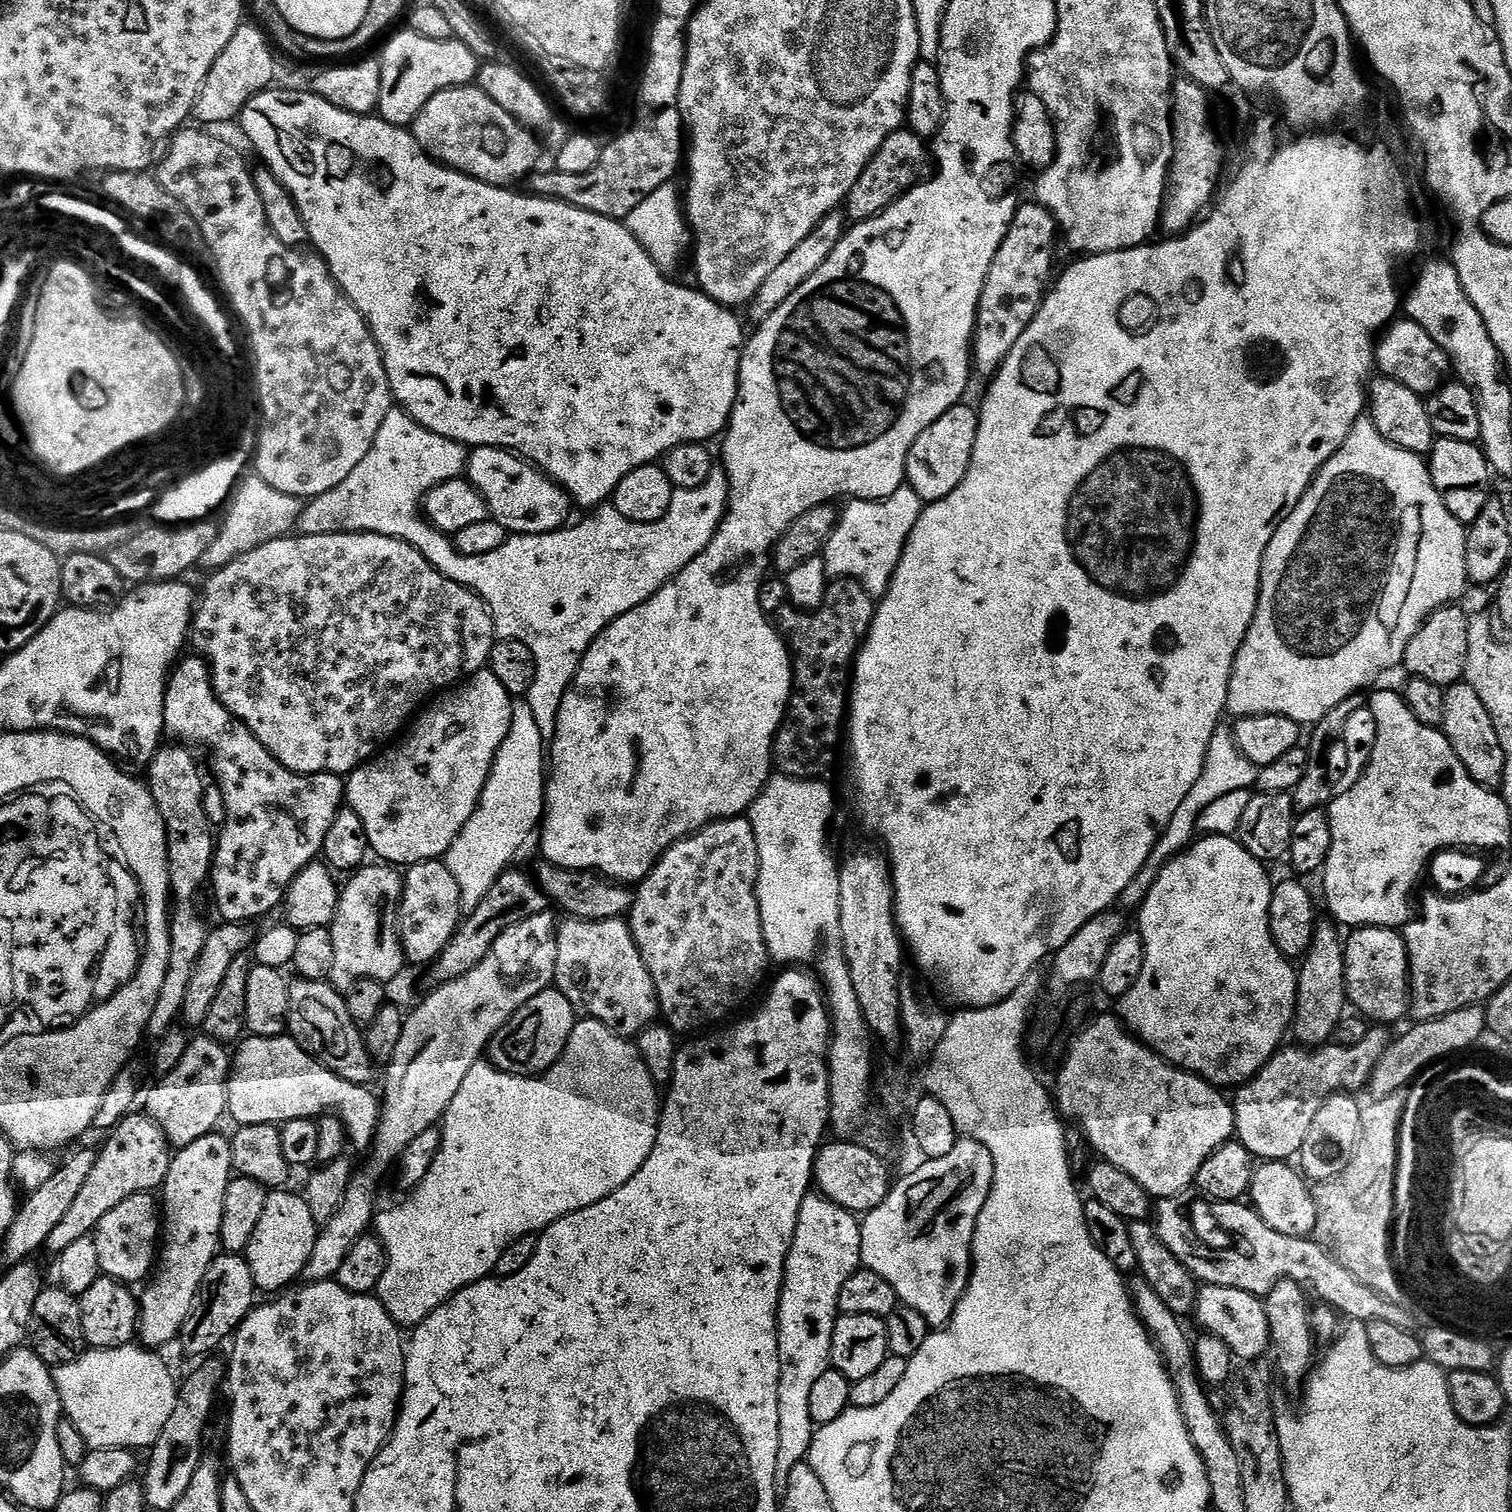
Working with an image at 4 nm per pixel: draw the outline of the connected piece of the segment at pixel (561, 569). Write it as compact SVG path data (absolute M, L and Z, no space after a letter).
M393 407L386 418L382 418L382 430L378 430L378 438L374 438L370 454L366 454L366 458L362 458L362 462L358 462L358 466L354 466L354 470L350 470L350 474L346 474L346 478L334 486L334 490L326 490L326 494L311 497L303 505L298 532L301 536L335 532L373 532L383 536L397 536L399 540L414 546L414 550L418 550L418 554L422 554L422 558L426 558L426 562L430 562L430 566L437 568L443 576L477 592L492 612L497 637L500 640L522 642L530 646L534 654L536 681L534 686L530 686L526 699L530 710L534 710L542 738L545 742L551 742L558 730L558 714L564 696L572 686L582 658L592 649L592 643L619 616L633 612L651 596L658 594L658 590L676 579L676 575L687 564L694 562L698 554L708 549L708 543L724 521L730 491L728 474L723 467L716 466L702 486L694 490L675 489L670 510L653 524L630 522L630 518L622 518L622 514L618 514L613 504L605 502L589 515L593 516L585 524L573 523L558 532L537 536L516 534L490 554L464 556L456 549L451 535L429 525L422 515L422 505L433 488L457 479L465 471L469 457L470 452L465 445L426 430L403 408Z

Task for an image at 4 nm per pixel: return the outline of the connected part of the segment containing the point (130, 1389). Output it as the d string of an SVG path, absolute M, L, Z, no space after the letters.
M125 1346L122 1348L106 1348L103 1350L88 1350L83 1356L80 1356L74 1362L69 1364L55 1365L52 1377L56 1383L56 1389L60 1395L60 1407L63 1415L70 1422L74 1422L74 1426L78 1426L78 1434L82 1434L82 1438L86 1438L89 1449L93 1448L126 1448L129 1450L151 1449L152 1443L158 1438L158 1434L162 1434L162 1426L166 1426L166 1422L170 1422L170 1414L174 1414L176 1409L176 1398L178 1395L178 1380L172 1377L170 1369L164 1365L164 1360L155 1351L149 1350L143 1346Z

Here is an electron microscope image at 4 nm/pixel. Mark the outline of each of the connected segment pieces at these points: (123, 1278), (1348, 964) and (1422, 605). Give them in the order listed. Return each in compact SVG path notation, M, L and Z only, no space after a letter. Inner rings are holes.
M143 1192L126 1198L126 1202L118 1202L118 1206L114 1206L114 1210L110 1210L96 1227L94 1239L103 1275L129 1286L136 1286L139 1280L147 1281L153 1275L158 1245L162 1240L162 1208L157 1197Z
M1369 927L1357 928L1351 935L1344 946L1344 977L1351 1007L1369 1021L1392 1026L1410 1012L1408 946L1404 937L1394 928Z
M1361 418L1357 420L1354 427L1350 430L1350 434L1346 438L1346 442L1338 449L1330 459L1324 463L1324 467L1320 469L1315 480L1313 480L1308 492L1302 498L1302 502L1298 502L1298 506L1289 514L1284 521L1278 526L1278 530L1274 534L1274 538L1270 542L1270 546L1264 555L1262 562L1262 574L1260 575L1260 601L1256 607L1254 614L1254 622L1250 626L1250 630L1246 634L1246 638L1242 642L1242 646L1236 655L1236 661L1232 667L1232 677L1230 678L1230 686L1228 687L1228 707L1226 709L1227 715L1232 718L1239 718L1242 716L1285 716L1294 722L1298 722L1301 726L1315 726L1322 718L1326 718L1326 714L1330 714L1330 710L1334 710L1334 706L1338 706L1338 702L1346 702L1350 697L1363 693L1363 688L1371 689L1376 679L1379 678L1383 672L1388 672L1391 668L1399 669L1404 662L1404 655L1406 654L1406 646L1410 646L1410 638L1414 638L1414 634L1418 634L1421 626L1428 621L1432 613L1438 611L1440 608L1447 608L1455 605L1456 600L1463 594L1467 588L1470 588L1470 581L1468 578L1468 571L1466 570L1466 542L1468 541L1468 534L1465 525L1458 522L1458 518L1454 518L1454 514L1450 514L1450 510L1446 510L1446 502L1442 502L1442 498L1438 494L1438 490L1434 486L1432 476L1428 472L1428 466L1425 457L1415 456L1410 450L1398 447L1397 444L1392 444L1387 438L1378 430L1378 426L1374 426L1374 422L1370 418Z

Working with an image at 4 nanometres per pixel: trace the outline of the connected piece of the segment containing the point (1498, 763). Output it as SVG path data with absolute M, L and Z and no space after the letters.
M1463 682L1451 685L1445 691L1444 697L1446 718L1442 731L1450 746L1454 746L1454 754L1458 754L1458 758L1464 763L1474 782L1478 782L1484 788L1499 789L1504 783L1506 754L1502 754L1502 742L1498 742L1494 722L1490 722L1490 714L1486 714L1482 698L1478 698L1474 686Z

